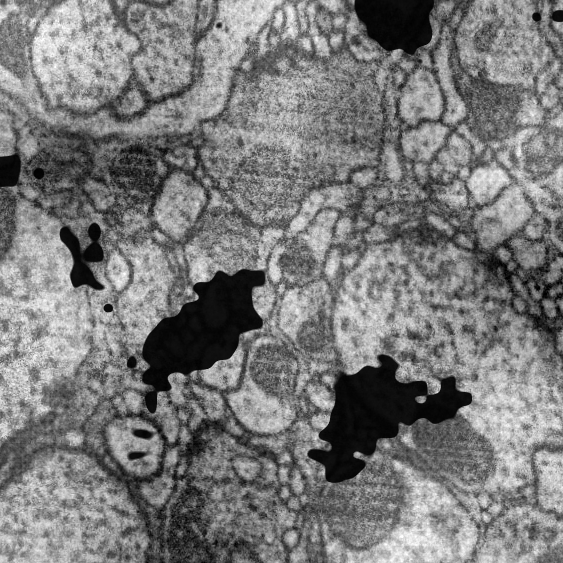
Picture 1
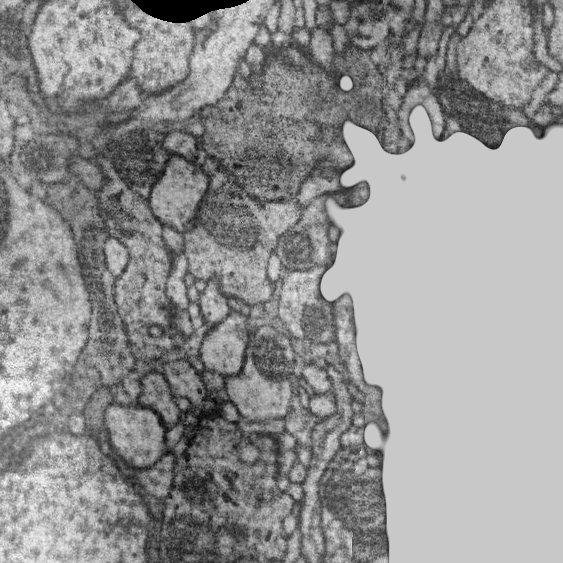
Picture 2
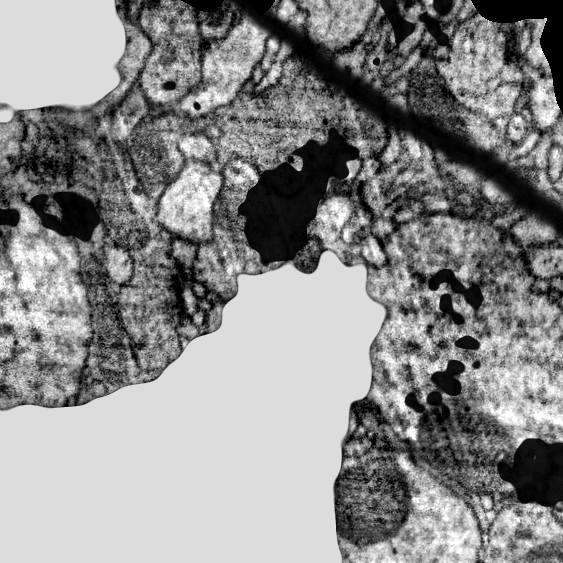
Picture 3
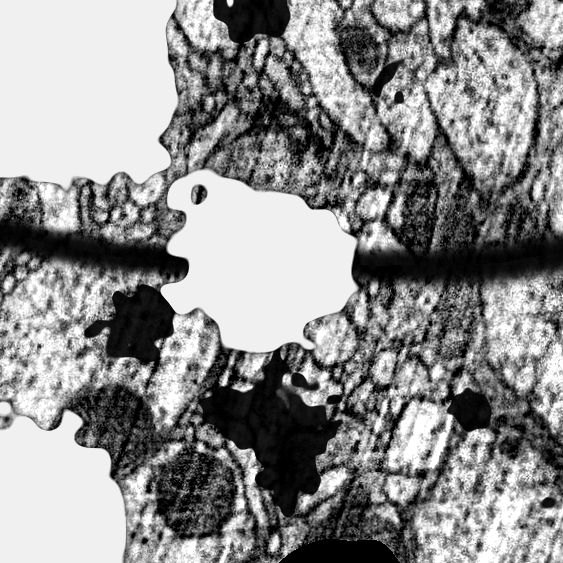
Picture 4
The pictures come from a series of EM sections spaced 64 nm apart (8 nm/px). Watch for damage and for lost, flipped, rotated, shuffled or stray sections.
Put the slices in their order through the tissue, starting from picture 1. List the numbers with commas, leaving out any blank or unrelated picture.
1, 2, 3, 4

